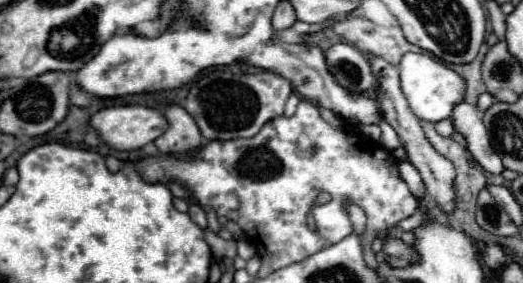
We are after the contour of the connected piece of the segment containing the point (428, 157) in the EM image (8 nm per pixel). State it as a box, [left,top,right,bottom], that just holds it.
[371,58,455,216]

